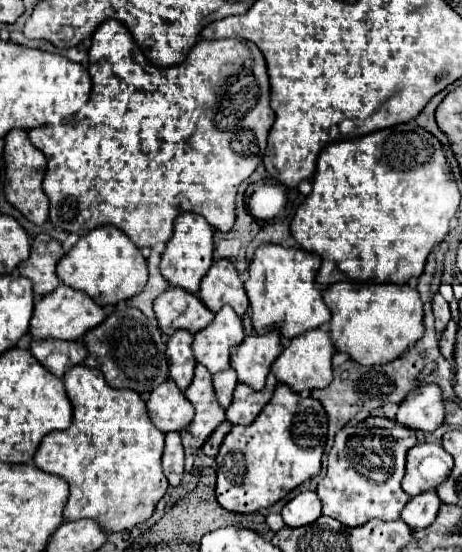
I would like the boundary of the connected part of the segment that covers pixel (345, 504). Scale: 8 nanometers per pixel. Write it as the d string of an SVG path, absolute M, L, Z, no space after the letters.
M369 416L357 424L343 426L329 452L327 474L317 486L323 514L355 528L371 518L397 520L409 496L401 488L407 450L417 444L417 432L391 420Z

